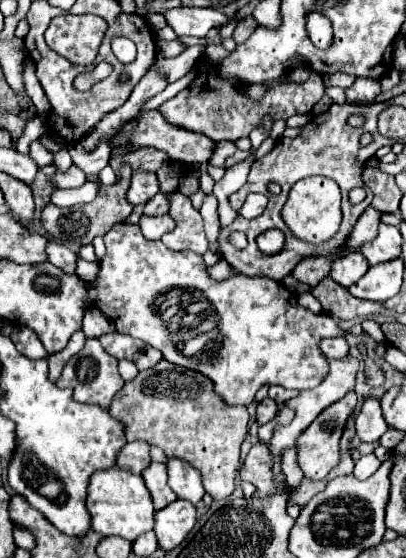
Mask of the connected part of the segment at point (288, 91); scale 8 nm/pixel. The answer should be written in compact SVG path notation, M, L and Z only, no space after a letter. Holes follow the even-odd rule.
M203 57L195 63L195 71L197 77L189 83L187 89L183 89L181 93L177 93L177 97L169 99L167 103L163 103L159 107L161 115L165 117L167 123L181 127L185 131L193 131L193 133L201 133L207 135L209 139L213 139L215 143L219 141L237 141L241 137L249 137L249 133L263 123L265 117L271 117L273 121L287 121L293 115L311 115L313 117L313 107L319 103L319 99L325 93L325 85L323 85L323 77L315 71L311 71L309 79L303 83L293 83L289 81L289 73L283 73L283 77L265 81L265 93L261 99L249 99L249 95L245 93L245 89L249 87L249 83L237 79L237 77L229 77L225 79L219 73L219 67L205 61ZM211 75L219 75L219 89L213 89L209 85L209 77Z

